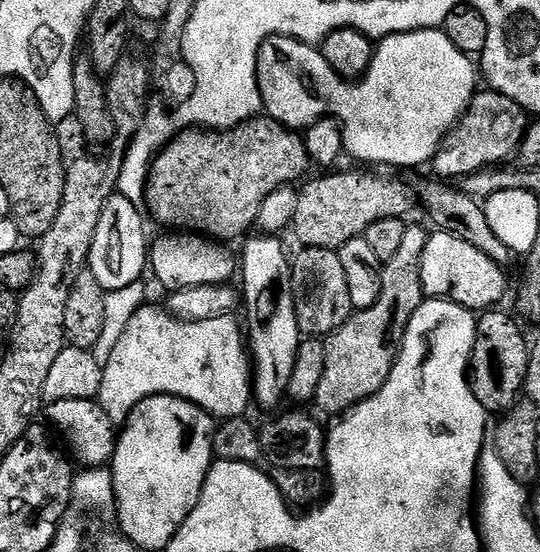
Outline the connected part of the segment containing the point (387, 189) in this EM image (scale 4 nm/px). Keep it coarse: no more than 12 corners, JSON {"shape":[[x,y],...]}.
{"shape":[[379,171],[320,174],[298,191],[291,231],[339,250],[414,192]]}

